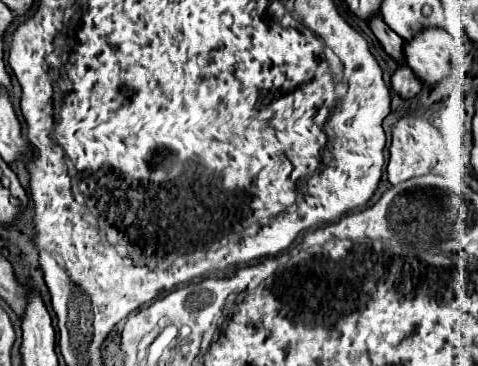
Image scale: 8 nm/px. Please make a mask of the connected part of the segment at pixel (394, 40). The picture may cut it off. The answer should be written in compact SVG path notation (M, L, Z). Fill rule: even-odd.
M375 16L375 20L371 20L369 26L371 26L373 34L377 36L377 40L381 42L383 50L391 58L395 58L399 66L405 64L405 60L403 60L403 40L395 32L391 32L391 28L387 28L387 24L383 24L383 18L381 16Z

